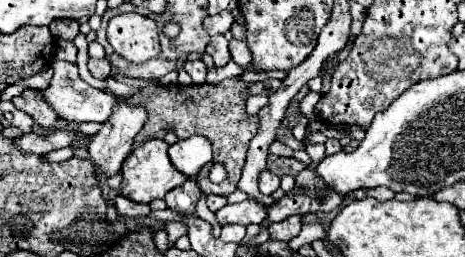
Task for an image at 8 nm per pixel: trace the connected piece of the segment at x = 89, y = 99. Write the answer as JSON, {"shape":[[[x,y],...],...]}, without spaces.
{"shape":[[[54,60],[54,78],[44,90],[44,96],[56,114],[68,122],[106,122],[112,116],[114,106],[118,106],[118,98],[114,94],[96,90],[80,80],[78,66],[66,60]]]}

